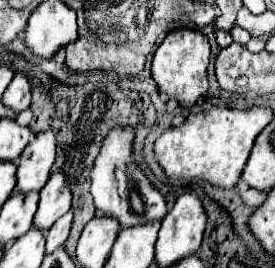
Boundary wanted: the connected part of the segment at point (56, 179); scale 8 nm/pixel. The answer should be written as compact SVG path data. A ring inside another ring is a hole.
M54 171L48 183L40 191L38 213L34 217L34 227L44 233L54 225L58 217L62 217L72 207L72 191L66 175L62 171Z

